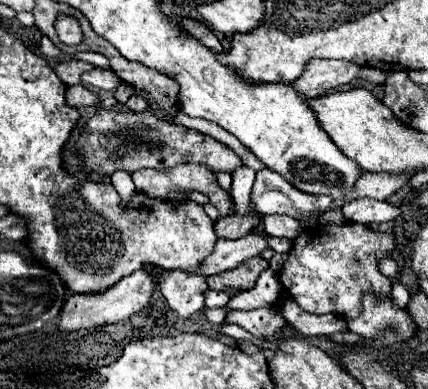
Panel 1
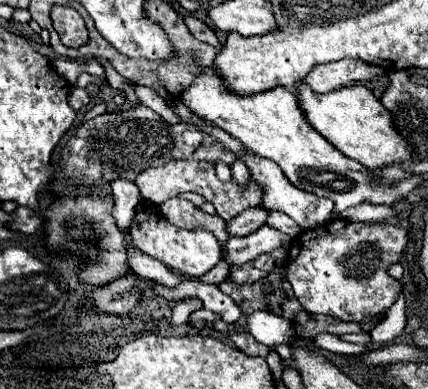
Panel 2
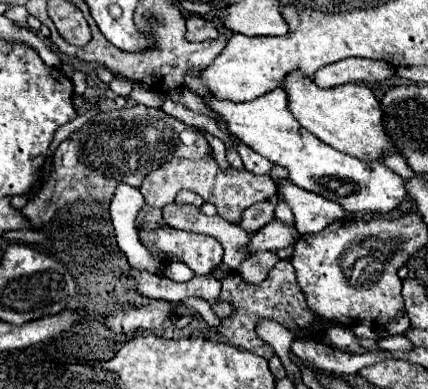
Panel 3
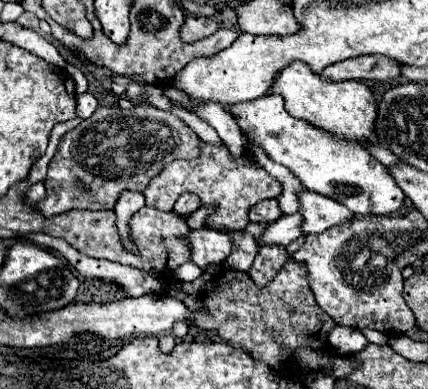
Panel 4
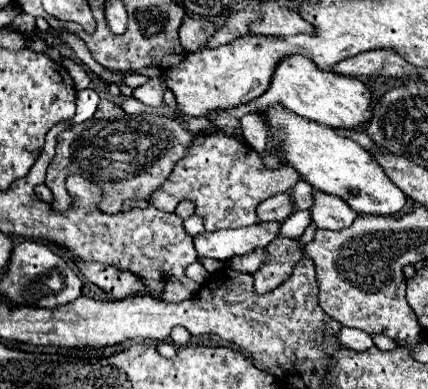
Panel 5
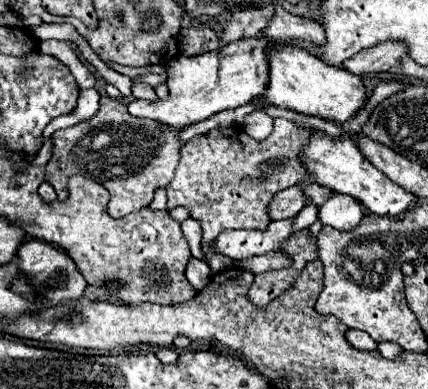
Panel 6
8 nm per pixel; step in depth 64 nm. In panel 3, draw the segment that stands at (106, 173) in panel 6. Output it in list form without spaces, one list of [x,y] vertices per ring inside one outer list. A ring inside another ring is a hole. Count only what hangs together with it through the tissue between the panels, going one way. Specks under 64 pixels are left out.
[[[142,104],[98,114],[78,132],[74,132],[70,140],[78,142],[78,158],[70,162],[56,160],[54,172],[42,184],[40,192],[20,210],[22,216],[30,222],[32,230],[40,230],[46,222],[52,220],[56,210],[70,202],[110,202],[118,182],[140,186],[140,180],[144,180],[148,174],[148,166],[164,164],[164,150],[174,150],[172,156],[190,160],[200,160],[212,154],[212,148],[200,130],[178,122],[162,110],[146,108]]]

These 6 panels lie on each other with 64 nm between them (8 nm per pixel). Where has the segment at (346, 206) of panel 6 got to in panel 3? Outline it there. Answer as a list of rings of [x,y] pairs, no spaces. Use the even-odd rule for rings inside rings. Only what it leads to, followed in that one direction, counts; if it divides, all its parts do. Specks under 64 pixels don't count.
[[[276,180],[276,200],[286,202],[296,218],[296,230],[300,234],[320,232],[328,224],[342,220],[344,210],[324,196],[316,196],[314,192],[304,192],[290,184],[290,180]]]

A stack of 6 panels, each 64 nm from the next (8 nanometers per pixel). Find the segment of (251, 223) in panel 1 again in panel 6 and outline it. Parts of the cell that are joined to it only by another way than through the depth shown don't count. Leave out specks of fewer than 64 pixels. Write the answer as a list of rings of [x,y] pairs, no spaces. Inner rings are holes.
[[[306,176],[306,180],[302,184],[278,192],[268,206],[270,218],[272,220],[288,220],[288,218],[294,218],[300,212],[300,208],[306,206],[306,196],[304,196],[302,188],[308,182],[312,182],[312,180],[308,180],[308,176]]]

